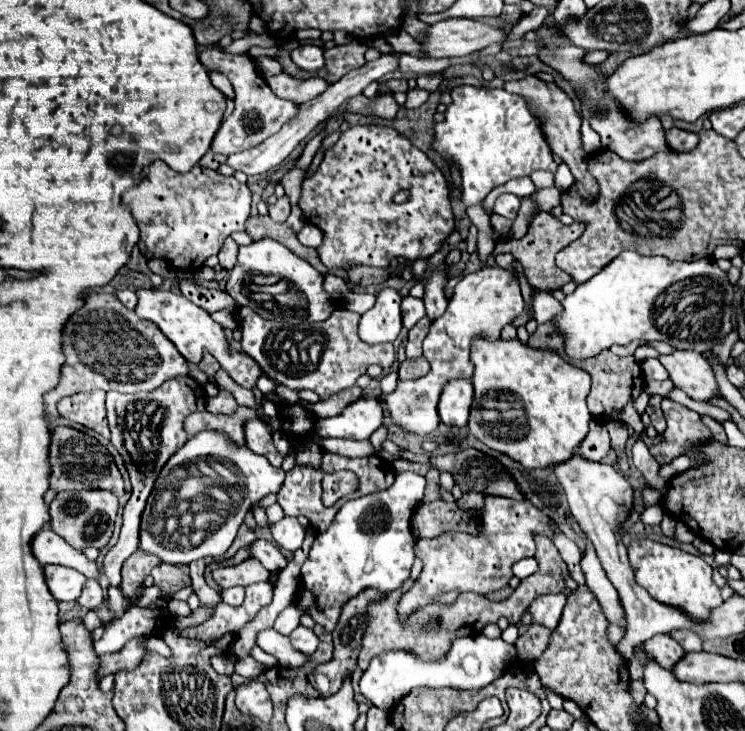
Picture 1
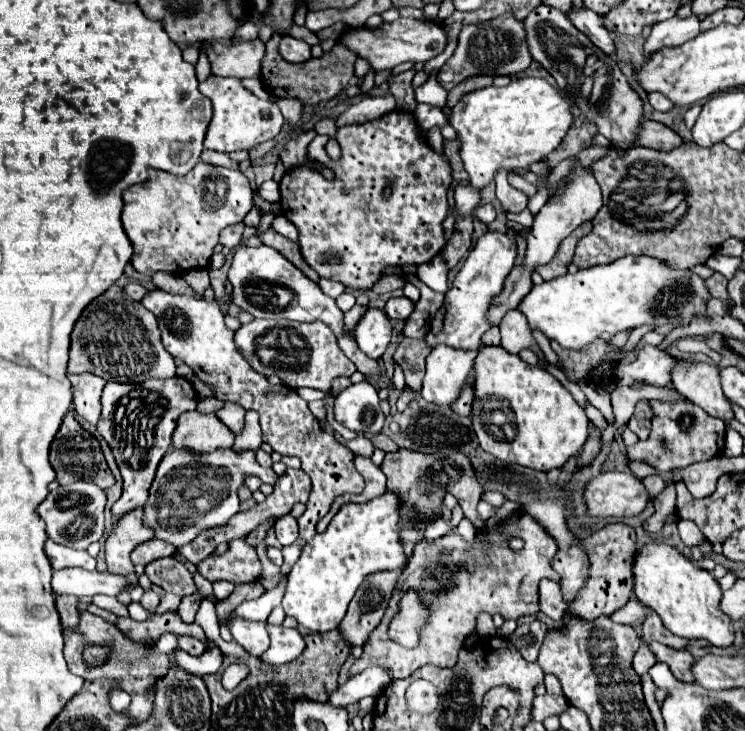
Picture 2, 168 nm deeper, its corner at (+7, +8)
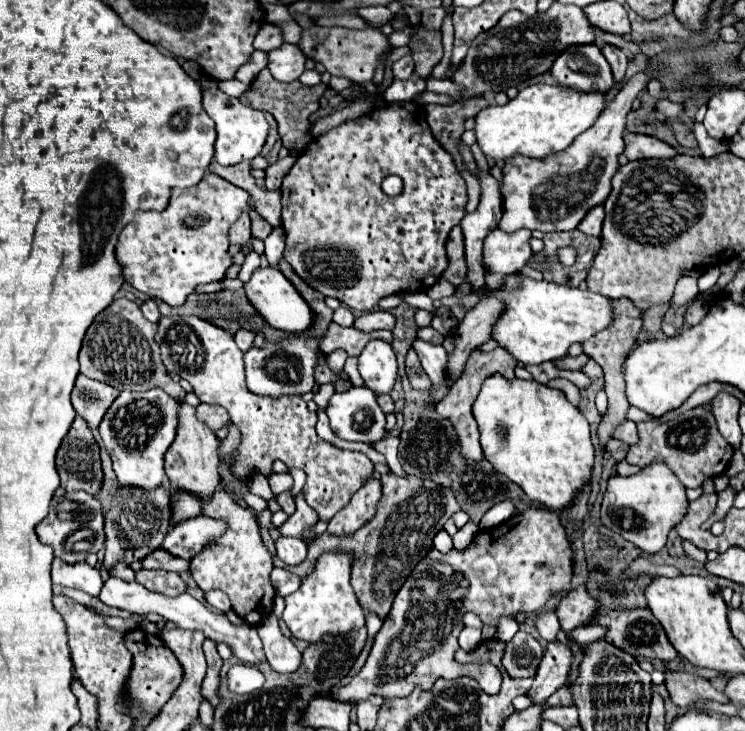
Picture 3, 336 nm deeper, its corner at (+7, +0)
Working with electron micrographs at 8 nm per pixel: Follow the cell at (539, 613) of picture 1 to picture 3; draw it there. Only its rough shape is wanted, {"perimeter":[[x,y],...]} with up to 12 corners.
{"perimeter":[[587,586],[561,598],[557,616],[565,632],[591,624],[599,602]]}

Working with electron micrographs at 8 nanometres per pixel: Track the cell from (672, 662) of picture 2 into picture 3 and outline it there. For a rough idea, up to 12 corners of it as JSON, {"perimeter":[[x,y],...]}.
{"perimeter":[[665,672],[665,686],[679,708],[699,700],[729,702],[711,682],[685,672]]}

